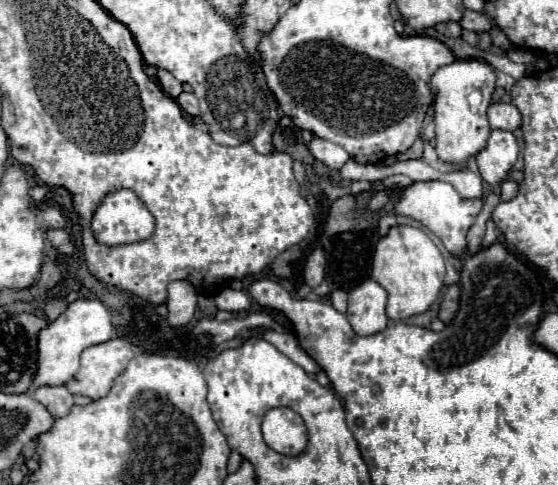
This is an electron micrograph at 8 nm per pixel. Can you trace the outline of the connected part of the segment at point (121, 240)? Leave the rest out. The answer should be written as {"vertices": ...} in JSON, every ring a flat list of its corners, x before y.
{"vertices":[[117,189,113,193,107,193,103,201,97,205,93,213,91,229,97,241,101,241,101,245,117,247,117,245,129,245,133,241,149,239,155,229,155,221,149,209,145,209,145,203,137,197,137,193,133,193,131,189]]}

